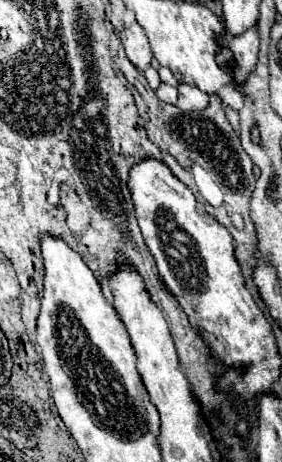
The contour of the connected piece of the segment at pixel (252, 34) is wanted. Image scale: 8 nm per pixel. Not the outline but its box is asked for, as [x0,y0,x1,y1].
[228,28,258,84]

